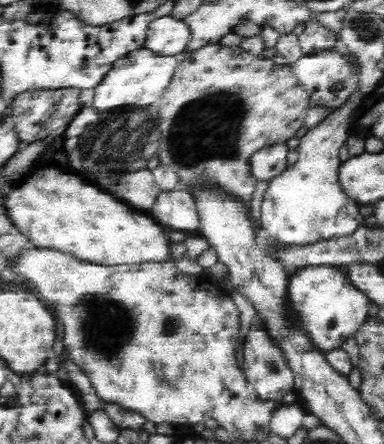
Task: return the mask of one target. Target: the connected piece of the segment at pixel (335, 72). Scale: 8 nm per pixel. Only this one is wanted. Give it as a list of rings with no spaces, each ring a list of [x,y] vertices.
[[[336,51],[335,53],[319,53],[311,56],[304,55],[297,58],[297,61],[290,62],[289,66],[309,94],[312,107],[330,106],[334,109],[339,104],[343,104],[351,92],[356,89],[357,76],[351,75],[349,72],[349,68],[352,66],[347,65],[348,60],[351,62],[351,56],[343,59],[343,56]]]

